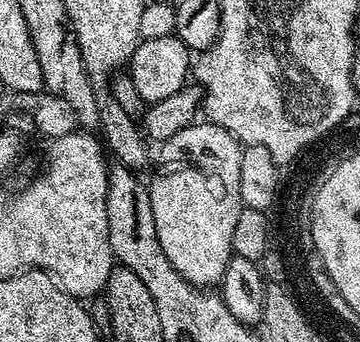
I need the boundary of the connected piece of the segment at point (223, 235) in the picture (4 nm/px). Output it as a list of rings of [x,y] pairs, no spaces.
[[[195,123],[176,131],[172,139],[161,142],[156,153],[158,170],[154,178],[149,178],[150,202],[152,203],[152,219],[156,219],[156,235],[160,239],[160,247],[164,247],[164,255],[168,255],[168,263],[180,271],[184,279],[188,279],[199,287],[214,287],[219,284],[228,267],[233,254],[232,231],[236,231],[236,219],[244,208],[240,195],[240,159],[243,146],[237,137],[233,137],[223,125],[213,123]]]

